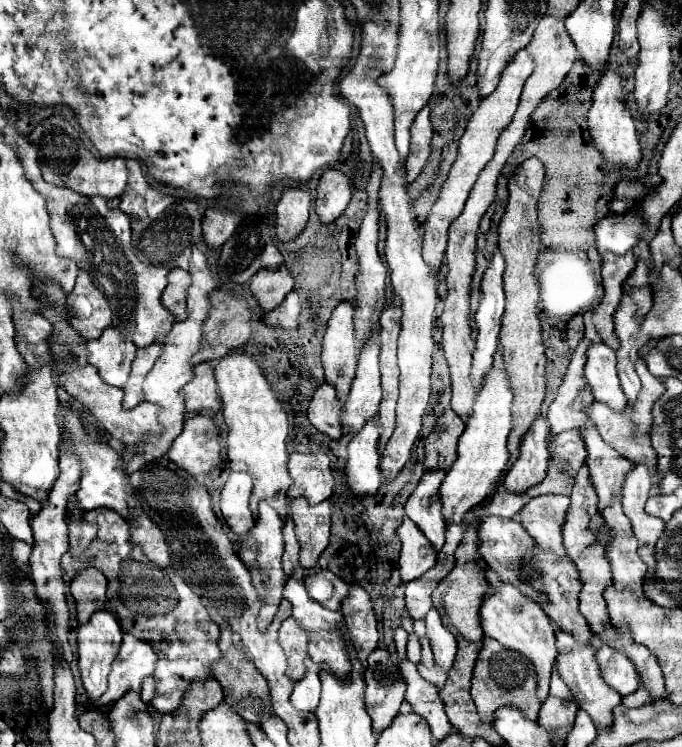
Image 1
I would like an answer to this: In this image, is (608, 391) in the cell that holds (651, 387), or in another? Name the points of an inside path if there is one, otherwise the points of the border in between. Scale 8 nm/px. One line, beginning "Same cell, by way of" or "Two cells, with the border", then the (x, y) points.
Two cells, with the border (595, 402), (605, 403), (606, 405), (608, 405), (610, 409), (613, 409), (613, 412), (624, 412), (629, 406)

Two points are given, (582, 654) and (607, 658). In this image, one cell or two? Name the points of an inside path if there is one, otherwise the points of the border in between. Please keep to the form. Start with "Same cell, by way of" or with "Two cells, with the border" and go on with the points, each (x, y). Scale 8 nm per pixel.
Two cells, with the border (597, 647), (595, 658), (598, 662), (598, 667), (600, 667), (602, 679), (604, 679), (606, 685), (615, 689), (623, 698)

